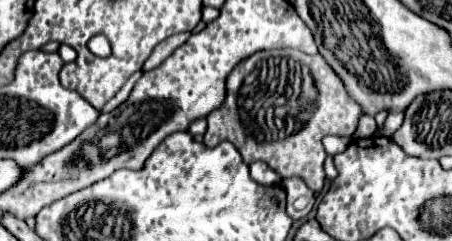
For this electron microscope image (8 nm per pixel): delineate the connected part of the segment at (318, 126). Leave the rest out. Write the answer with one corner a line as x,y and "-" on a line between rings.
262,52
252,54
250,58
242,60
226,78
226,98
222,102
220,108
216,108
214,112
210,112
206,116
208,122
208,130
204,134
204,144
208,148
218,146
222,140
232,142
236,146
236,150
242,154
242,158
246,160
246,164
252,164
256,160
266,162
268,166
272,166
282,178
286,176
302,176
302,180
306,180
306,184
314,190
320,192
324,186
324,160
326,160
326,152
322,146
322,138
328,134
338,134
338,136
352,136
358,128
358,120
364,114
362,106
348,94
348,90
344,88
340,76
330,68
330,64
320,56
308,56
308,68
314,76
316,88
318,88
318,98
316,98
316,108
310,116
310,120
298,130
298,132
288,132
286,130
286,122
282,120
282,128
266,128
266,102
270,96
262,96
262,92
258,94
258,90
254,88
254,94
246,94
240,96
240,90
244,86
244,80
250,72
258,72
258,66
262,62

